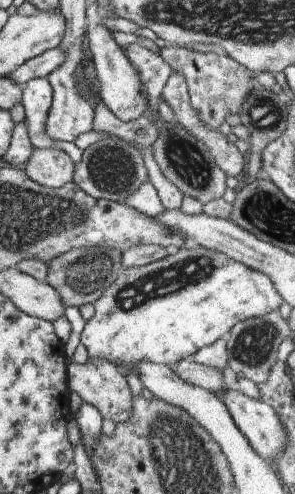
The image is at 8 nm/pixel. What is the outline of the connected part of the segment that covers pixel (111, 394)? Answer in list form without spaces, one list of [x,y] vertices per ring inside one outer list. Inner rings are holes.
[[[86,360],[82,364],[66,365],[66,384],[70,393],[76,392],[82,401],[93,406],[101,418],[123,423],[132,412],[132,393],[128,388],[125,373],[108,360]]]

